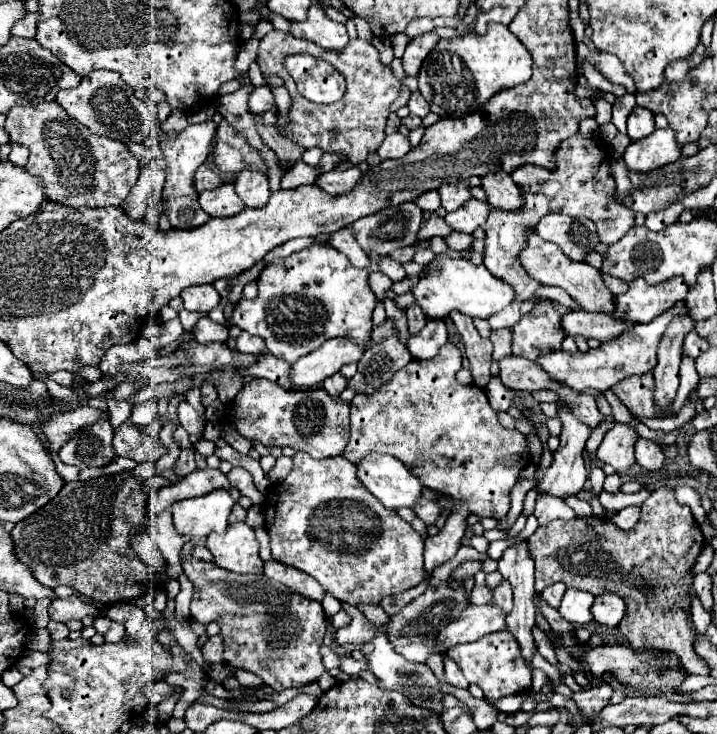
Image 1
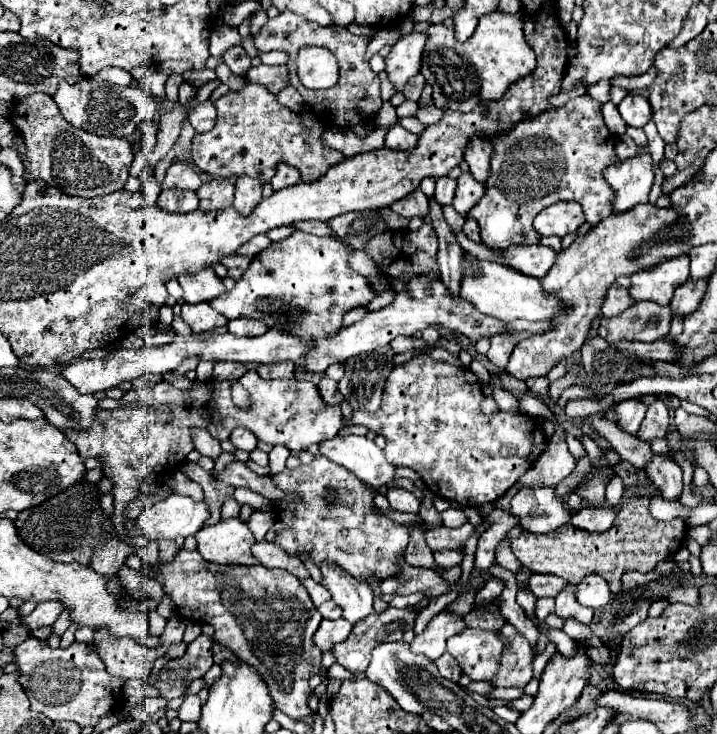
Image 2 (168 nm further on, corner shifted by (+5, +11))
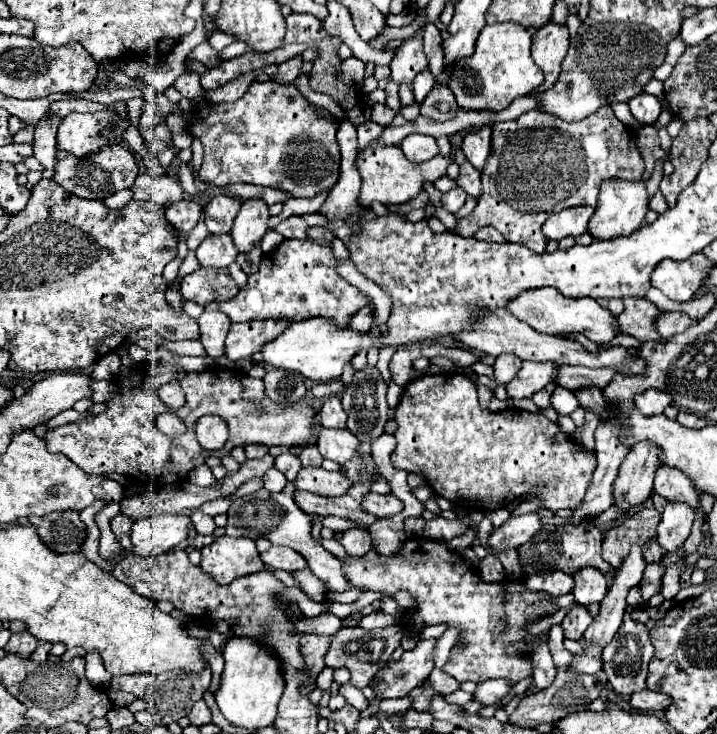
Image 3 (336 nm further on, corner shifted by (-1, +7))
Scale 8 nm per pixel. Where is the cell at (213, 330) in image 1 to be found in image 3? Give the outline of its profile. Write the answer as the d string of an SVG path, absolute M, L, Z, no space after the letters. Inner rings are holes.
M204 312L198 320L200 326L200 342L206 348L206 354L214 360L224 354L224 340L230 328L230 320L220 312Z

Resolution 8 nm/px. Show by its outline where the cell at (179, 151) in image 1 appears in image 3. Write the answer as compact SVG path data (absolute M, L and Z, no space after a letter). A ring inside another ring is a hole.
M180 200L166 208L166 220L182 232L192 230L198 224L200 216L202 216L202 206L196 200Z

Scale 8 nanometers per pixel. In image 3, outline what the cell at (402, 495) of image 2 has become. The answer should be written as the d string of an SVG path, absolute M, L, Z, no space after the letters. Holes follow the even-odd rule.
M370 492L370 494L366 494L366 498L364 498L364 502L362 502L362 508L364 508L366 512L370 512L370 514L380 516L380 518L384 518L384 516L388 518L388 516L394 516L394 514L402 512L404 504L402 504L402 500L400 500L398 496L394 496L394 494L380 496L380 494Z

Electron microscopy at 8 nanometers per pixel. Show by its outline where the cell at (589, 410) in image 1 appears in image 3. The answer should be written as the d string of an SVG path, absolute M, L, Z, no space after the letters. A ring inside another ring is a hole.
M660 466L654 478L654 492L664 496L668 502L686 502L692 508L698 506L698 494L688 480L686 474L678 472L676 468L670 466Z

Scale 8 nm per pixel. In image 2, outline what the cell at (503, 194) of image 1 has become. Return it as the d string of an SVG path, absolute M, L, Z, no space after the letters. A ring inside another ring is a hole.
M472 138L472 142L468 142L464 150L464 160L470 166L472 176L482 184L490 174L490 158L492 158L492 142L484 138Z

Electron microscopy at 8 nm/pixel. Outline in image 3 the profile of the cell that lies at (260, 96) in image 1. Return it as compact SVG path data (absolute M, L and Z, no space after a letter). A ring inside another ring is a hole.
M298 56L282 62L282 64L278 66L278 74L274 76L274 82L280 82L280 84L284 84L284 86L294 84L294 80L296 80L298 74L300 74L300 68L302 68L302 60L300 60Z

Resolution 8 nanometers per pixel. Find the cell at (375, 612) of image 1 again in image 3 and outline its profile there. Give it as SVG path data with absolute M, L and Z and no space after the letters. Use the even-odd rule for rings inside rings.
M382 610L364 616L362 622L360 622L360 626L364 626L364 628L384 628L384 626L390 626L390 624L394 624L394 618L386 612L382 612Z

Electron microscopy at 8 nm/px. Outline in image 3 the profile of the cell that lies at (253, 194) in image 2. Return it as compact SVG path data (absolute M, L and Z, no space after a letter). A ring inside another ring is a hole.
M246 198L232 226L232 238L238 252L248 252L254 242L262 240L266 234L268 220L268 204L260 198Z

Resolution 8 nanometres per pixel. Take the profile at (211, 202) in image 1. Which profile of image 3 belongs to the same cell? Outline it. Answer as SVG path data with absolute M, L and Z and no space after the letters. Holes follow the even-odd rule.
M228 194L214 196L204 208L204 222L210 234L228 234L240 210L240 200Z

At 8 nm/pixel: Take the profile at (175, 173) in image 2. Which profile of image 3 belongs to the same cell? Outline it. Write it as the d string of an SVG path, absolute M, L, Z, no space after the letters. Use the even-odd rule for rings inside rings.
M148 172L138 174L132 192L134 192L134 200L150 200L156 204L166 204L166 200L178 202L184 198L184 188L166 174L158 178L150 178Z

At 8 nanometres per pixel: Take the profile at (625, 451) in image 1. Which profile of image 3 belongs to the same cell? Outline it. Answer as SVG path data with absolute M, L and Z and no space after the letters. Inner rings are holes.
M646 390L644 394L638 394L634 398L636 408L644 414L644 416L658 416L662 414L670 404L670 396L666 392L658 392L658 390Z

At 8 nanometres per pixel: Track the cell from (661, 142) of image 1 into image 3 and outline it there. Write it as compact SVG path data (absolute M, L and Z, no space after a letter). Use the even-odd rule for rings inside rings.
M604 180L602 188L600 188L600 196L598 196L598 206L594 216L590 218L588 224L588 232L598 238L598 240L610 240L622 234L632 234L636 232L642 222L644 216L648 212L648 190L646 190L646 182L628 182L628 180Z

